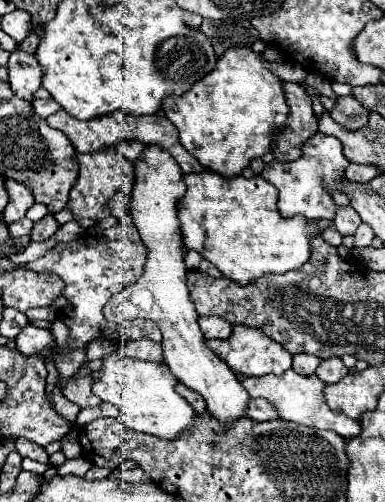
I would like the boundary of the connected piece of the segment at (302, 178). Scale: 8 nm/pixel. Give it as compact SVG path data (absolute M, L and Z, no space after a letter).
M314 134L308 142L302 144L302 156L294 162L270 162L264 166L262 170L262 178L268 180L270 184L274 184L280 192L278 198L278 212L284 218L292 218L292 216L304 216L308 220L316 220L316 218L334 218L334 210L336 204L330 198L330 194L324 190L324 184L334 188L334 180L340 180L344 176L344 170L350 162L344 158L342 154L342 146L338 138L332 136L324 136L324 134Z

